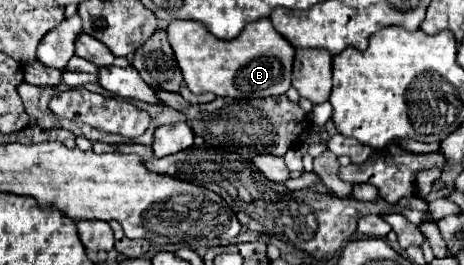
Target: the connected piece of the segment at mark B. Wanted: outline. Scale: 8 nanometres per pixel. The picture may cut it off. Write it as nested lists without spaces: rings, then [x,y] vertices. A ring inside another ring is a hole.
[[[260,19],[242,29],[232,41],[214,37],[202,23],[174,20],[166,29],[176,61],[184,73],[184,81],[192,93],[214,93],[216,97],[254,99],[284,95],[290,89],[290,73],[294,49],[286,45],[284,37],[272,27],[270,19]]]

